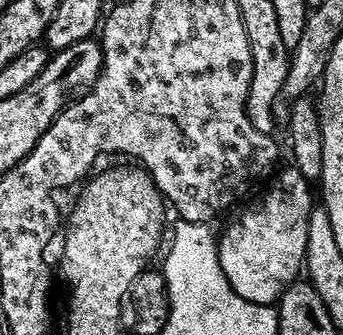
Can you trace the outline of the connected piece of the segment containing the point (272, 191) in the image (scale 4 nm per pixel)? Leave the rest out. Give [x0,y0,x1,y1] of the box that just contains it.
[216,169,314,304]

